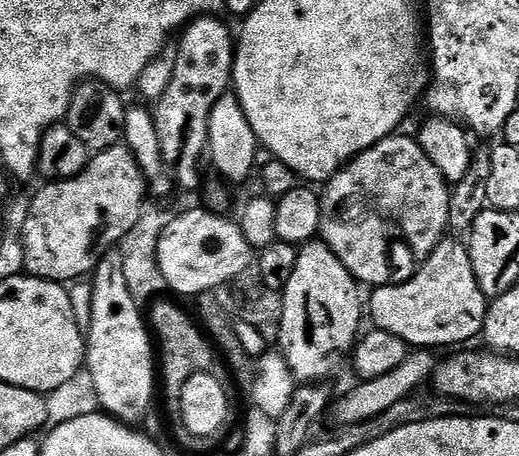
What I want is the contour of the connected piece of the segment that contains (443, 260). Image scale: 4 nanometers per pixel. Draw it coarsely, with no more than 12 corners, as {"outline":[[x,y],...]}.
{"outline":[[462,239],[370,294],[374,327],[419,350],[480,335],[489,298]]}

